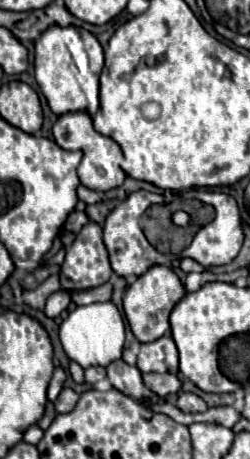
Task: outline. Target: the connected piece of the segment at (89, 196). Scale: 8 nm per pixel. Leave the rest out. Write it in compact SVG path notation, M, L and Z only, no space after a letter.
M79 185L79 189L77 189L77 197L79 197L83 203L87 203L87 205L93 205L93 203L101 201L99 193L95 193L95 191L91 191L91 189L83 187L83 185Z

